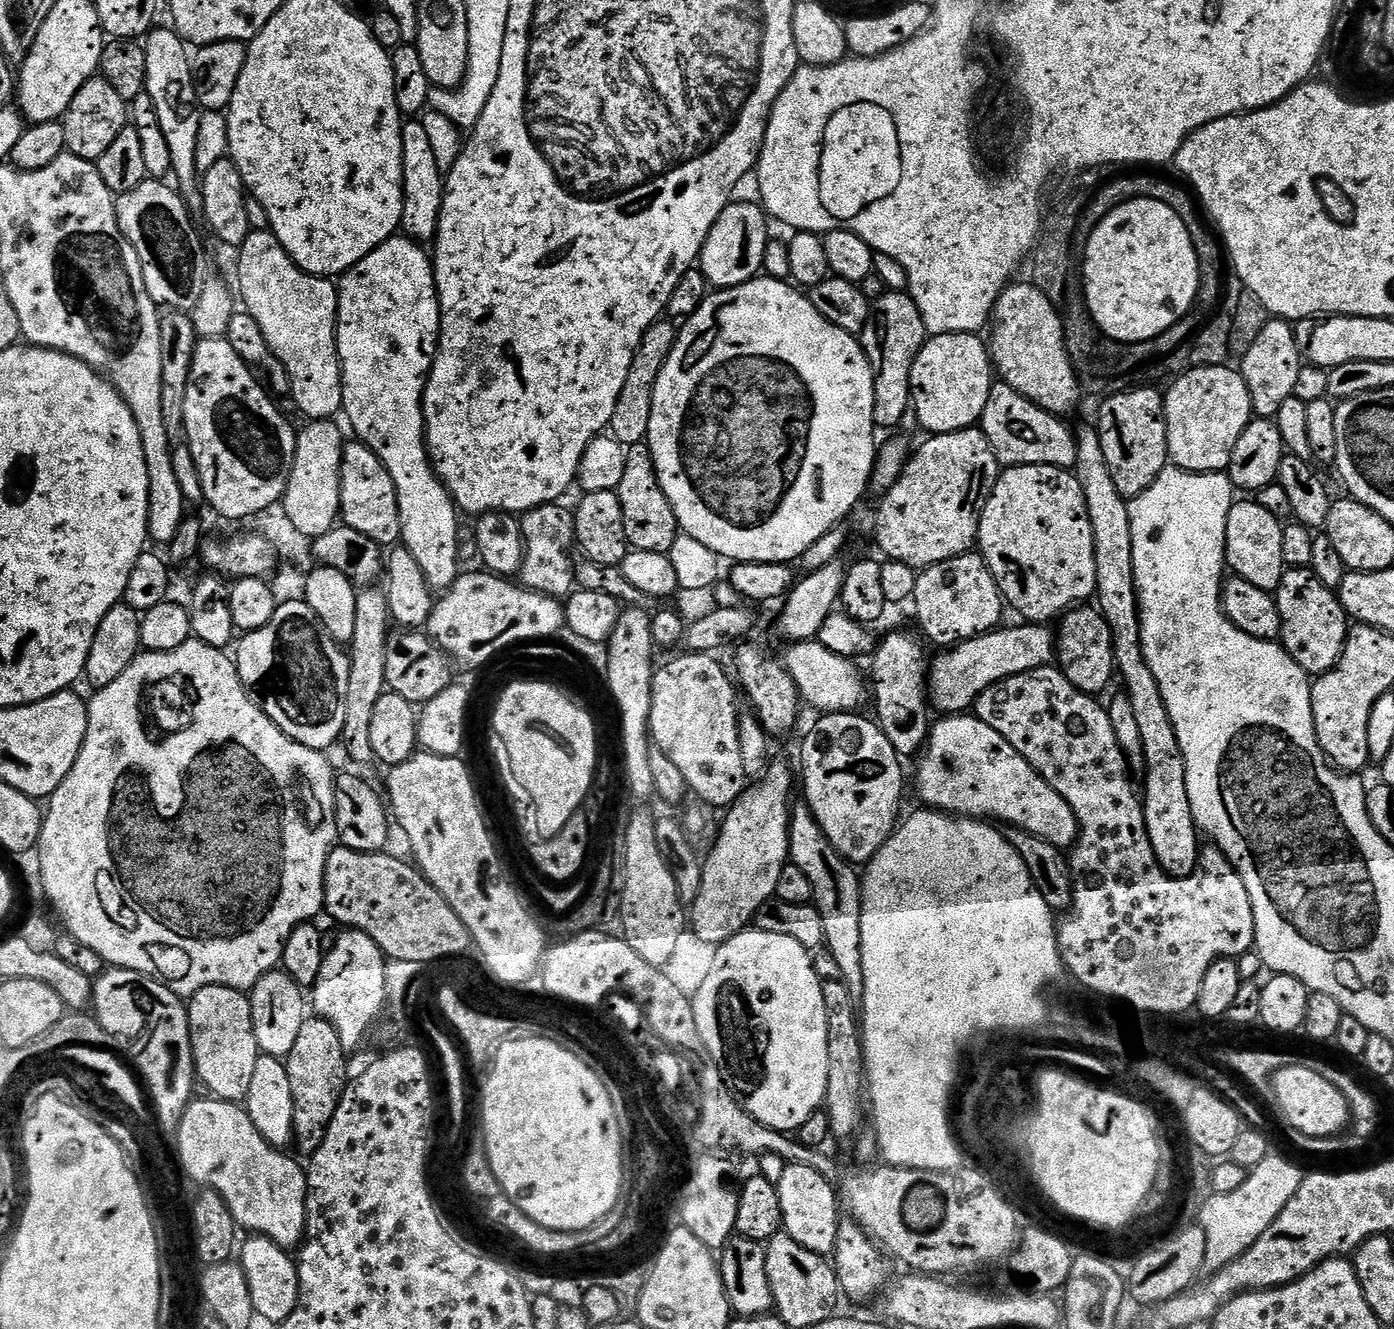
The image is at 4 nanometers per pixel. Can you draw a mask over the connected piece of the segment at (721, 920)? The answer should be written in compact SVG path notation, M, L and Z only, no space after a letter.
M773 759L764 775L744 789L731 808L723 813L720 833L712 844L708 856L703 857L702 886L698 898L690 906L690 931L702 942L717 946L745 931L755 921L758 910L773 899L782 870L790 862L788 855L788 821L792 796L792 772L782 761Z

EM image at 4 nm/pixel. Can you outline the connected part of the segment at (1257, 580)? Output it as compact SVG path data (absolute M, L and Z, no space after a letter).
M1240 498L1235 501L1226 518L1226 564L1235 575L1246 578L1254 586L1275 593L1282 582L1286 565L1282 558L1282 534L1284 524L1281 517L1262 510L1255 499Z

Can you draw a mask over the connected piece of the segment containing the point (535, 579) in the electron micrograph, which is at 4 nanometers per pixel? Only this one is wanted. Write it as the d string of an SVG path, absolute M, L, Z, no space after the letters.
M559 503L543 504L523 513L520 529L524 535L524 561L518 580L530 592L567 598L572 595L576 583L574 560L571 560L576 544L576 517L571 507L560 507Z

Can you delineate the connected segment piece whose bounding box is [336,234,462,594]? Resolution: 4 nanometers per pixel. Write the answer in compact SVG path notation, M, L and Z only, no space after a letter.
M397 234L391 236L382 246L378 246L362 262L358 262L354 267L343 273L338 280L338 310L336 311L336 345L340 355L340 377L344 383L344 406L343 415L348 415L348 424L356 431L355 439L359 443L365 444L390 470L390 478L394 478L394 490L398 494L398 514L402 518L402 530L400 538L403 547L414 554L418 561L418 566L422 569L422 574L426 574L426 582L433 593L443 594L448 591L449 586L455 582L456 577L461 575L460 568L460 520L455 500L445 486L436 477L436 472L432 468L432 461L428 459L428 442L424 438L424 387L428 381L428 375L432 369L432 363L436 360L436 347L440 344L440 299L436 297L436 274L433 261L423 252L421 245L411 238L405 238Z

